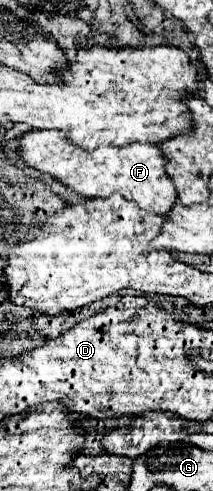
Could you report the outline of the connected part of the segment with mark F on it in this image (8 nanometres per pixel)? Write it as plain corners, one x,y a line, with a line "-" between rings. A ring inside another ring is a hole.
33,129
23,135
21,157
27,165
49,173
51,177
65,183
69,189
83,197
111,197
113,193
125,195
125,199
135,201
141,209
157,215
167,215
177,203
177,189
169,179
165,165
167,159
159,145
153,143
131,143
129,147
97,147
87,151
73,141
69,141
59,131

